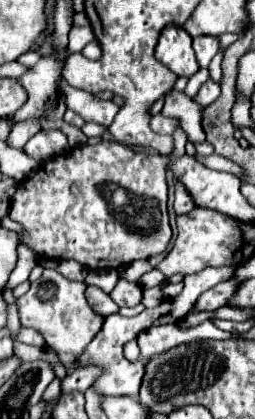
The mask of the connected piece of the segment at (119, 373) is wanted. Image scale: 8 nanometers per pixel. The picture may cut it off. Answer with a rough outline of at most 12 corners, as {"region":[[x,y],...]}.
{"region":[[184,289],[136,317],[108,315],[80,365],[100,365],[104,395],[138,397],[144,363],[122,345],[190,311]]}

